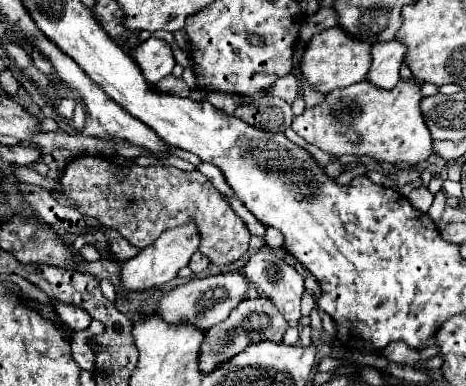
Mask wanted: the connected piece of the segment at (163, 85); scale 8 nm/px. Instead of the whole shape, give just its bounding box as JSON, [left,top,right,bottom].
[154,75,190,97]

